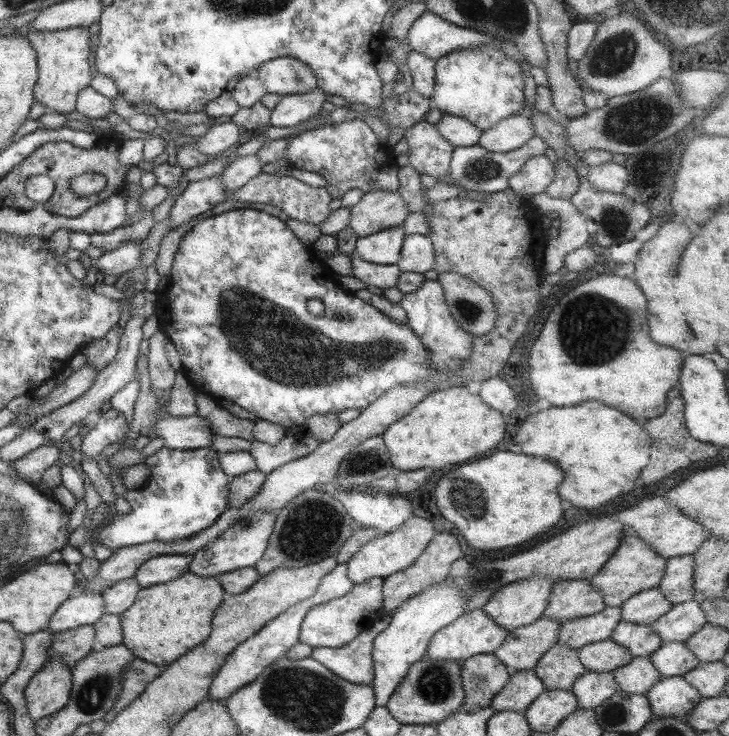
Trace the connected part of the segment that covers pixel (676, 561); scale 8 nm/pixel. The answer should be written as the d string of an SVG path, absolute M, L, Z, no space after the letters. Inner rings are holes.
M685 555L665 559L665 570L656 588L671 604L691 601L693 599L693 557Z

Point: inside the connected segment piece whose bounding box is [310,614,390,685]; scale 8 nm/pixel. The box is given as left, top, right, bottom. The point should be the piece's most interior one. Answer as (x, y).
(352, 662)

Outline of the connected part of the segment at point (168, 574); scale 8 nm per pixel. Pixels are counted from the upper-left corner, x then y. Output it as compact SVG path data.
M157 555L141 564L132 578L141 589L163 584L189 570L189 561L191 559L184 555Z

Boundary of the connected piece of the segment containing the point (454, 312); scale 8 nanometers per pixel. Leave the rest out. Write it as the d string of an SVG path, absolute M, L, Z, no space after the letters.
M453 272L438 273L437 282L443 290L447 310L457 328L473 337L481 337L495 327L493 296L471 282L467 276Z

